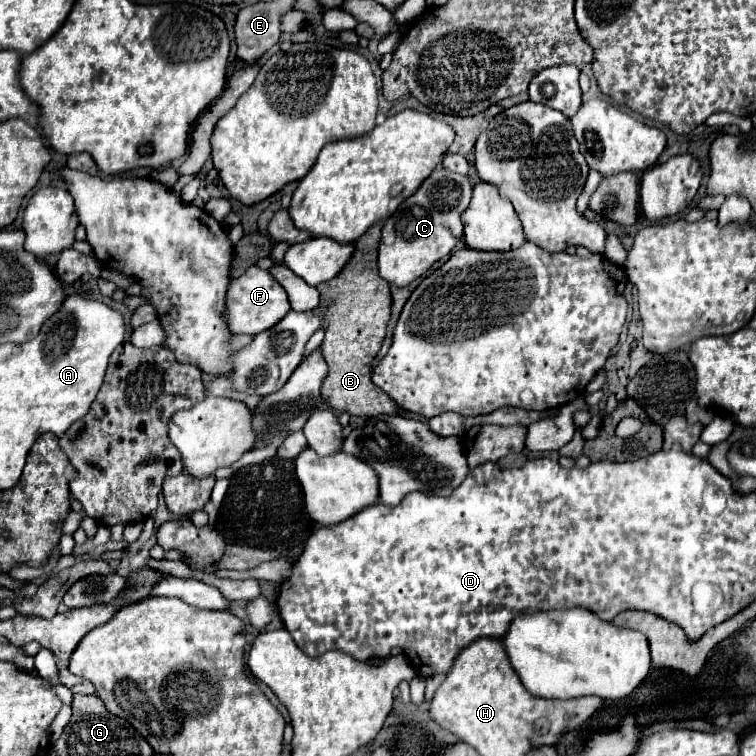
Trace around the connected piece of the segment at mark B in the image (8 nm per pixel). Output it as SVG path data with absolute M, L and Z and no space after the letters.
M376 223L356 241L356 251L342 273L334 279L318 285L320 303L328 303L324 315L326 337L322 341L322 355L328 363L328 377L322 385L322 399L334 411L348 411L350 415L382 415L400 413L400 407L382 389L372 383L372 361L378 355L386 325L390 319L390 285L378 275L378 245L380 245L380 225Z

